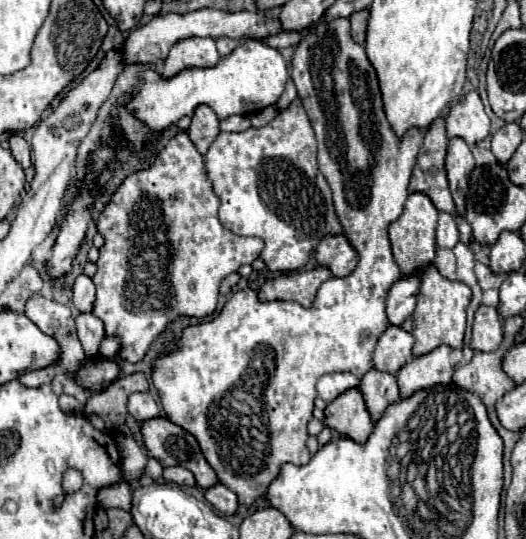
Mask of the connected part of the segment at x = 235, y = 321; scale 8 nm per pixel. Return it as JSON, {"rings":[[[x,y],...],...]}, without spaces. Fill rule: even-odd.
{"rings":[[[338,18],[338,20],[332,20],[328,24],[322,24],[316,28],[314,34],[310,34],[308,38],[304,38],[298,46],[296,46],[296,52],[294,52],[294,60],[292,60],[292,80],[296,84],[296,90],[298,90],[298,96],[302,98],[302,104],[304,104],[304,110],[310,118],[310,124],[316,132],[316,140],[318,140],[318,166],[320,166],[320,172],[324,174],[324,178],[328,180],[330,188],[332,188],[332,194],[334,194],[334,208],[336,208],[336,214],[344,226],[344,234],[346,238],[352,242],[352,246],[358,250],[360,254],[360,262],[356,266],[356,270],[344,278],[336,278],[336,280],[326,280],[318,294],[316,294],[316,300],[310,308],[304,308],[300,306],[298,302],[284,302],[284,300],[272,300],[272,302],[262,302],[258,298],[258,292],[252,290],[252,288],[244,288],[244,290],[238,290],[234,292],[228,302],[224,304],[222,312],[212,318],[210,322],[200,322],[196,326],[188,326],[182,330],[182,334],[178,336],[176,344],[174,344],[174,350],[170,352],[164,352],[160,354],[156,360],[154,360],[154,370],[152,370],[152,382],[158,390],[158,396],[160,396],[160,402],[162,402],[162,408],[168,416],[170,422],[182,426],[184,430],[188,430],[200,444],[208,464],[216,470],[218,474],[218,480],[228,486],[230,490],[234,490],[238,494],[238,500],[240,504],[244,506],[250,506],[256,498],[264,496],[270,482],[278,476],[280,472],[280,466],[284,462],[292,462],[296,466],[302,466],[310,460],[310,452],[306,448],[306,438],[308,438],[308,422],[312,418],[312,410],[314,410],[314,400],[316,400],[316,380],[326,374],[326,372],[336,372],[336,370],[348,370],[352,374],[356,374],[358,378],[362,378],[370,368],[372,368],[372,352],[376,348],[376,342],[378,338],[384,334],[384,330],[390,326],[388,322],[388,316],[386,316],[386,294],[392,286],[392,282],[396,282],[400,278],[400,272],[398,272],[398,264],[392,256],[392,250],[390,250],[390,238],[388,238],[388,224],[394,222],[400,214],[402,214],[402,208],[404,208],[404,202],[408,198],[408,182],[410,182],[410,174],[412,174],[412,168],[414,168],[414,160],[418,156],[418,150],[420,150],[420,144],[424,140],[424,132],[420,128],[410,128],[410,132],[406,132],[404,136],[398,136],[388,120],[386,120],[386,114],[384,114],[384,108],[382,108],[382,96],[380,96],[380,88],[378,88],[378,78],[376,78],[376,70],[372,68],[368,56],[366,56],[366,50],[356,44],[350,36],[350,20],[348,18]]]}

